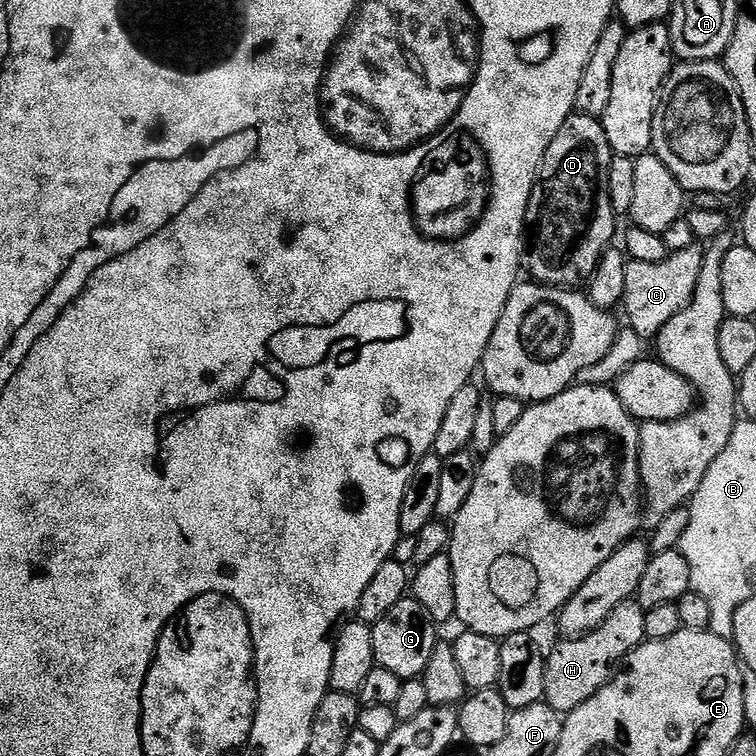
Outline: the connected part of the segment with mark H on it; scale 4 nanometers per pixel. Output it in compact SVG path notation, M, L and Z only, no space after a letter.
M635 599L622 602L593 632L585 636L564 638L553 652L546 656L546 690L543 703L555 712L567 714L573 712L582 702L594 698L602 686L606 686L617 671L618 665L639 648L646 640L646 609Z

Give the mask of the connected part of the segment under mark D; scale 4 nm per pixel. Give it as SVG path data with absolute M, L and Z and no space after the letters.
M573 114L554 134L554 142L544 155L540 164L540 174L536 188L526 210L526 247L522 253L522 268L529 272L531 279L549 288L571 288L580 290L596 275L596 267L605 252L613 247L618 217L610 202L608 175L614 153L606 138L603 123L594 116Z

